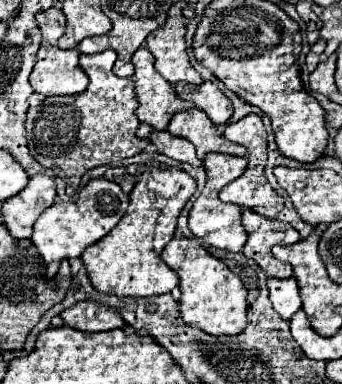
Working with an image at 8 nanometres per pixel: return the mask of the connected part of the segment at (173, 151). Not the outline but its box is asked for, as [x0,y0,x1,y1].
[149,131,201,165]

